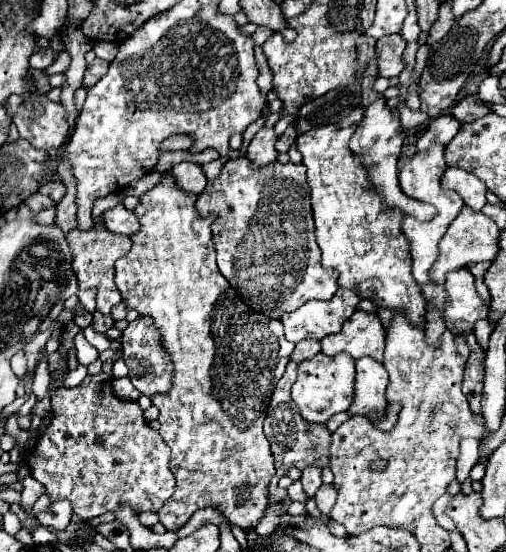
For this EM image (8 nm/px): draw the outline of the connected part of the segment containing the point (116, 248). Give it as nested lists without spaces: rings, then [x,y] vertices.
[[[101,220],[95,228],[91,230],[71,230],[67,234],[67,242],[71,244],[71,254],[73,254],[73,262],[71,266],[75,268],[75,276],[77,276],[77,282],[79,282],[79,290],[87,290],[87,288],[99,288],[99,294],[97,294],[97,310],[103,312],[103,314],[111,314],[111,308],[117,306],[121,302],[121,294],[119,290],[115,288],[115,282],[113,282],[113,274],[115,274],[115,268],[113,264],[125,256],[131,248],[131,240],[129,236],[119,236],[119,234],[111,234],[109,230],[103,228]]]

